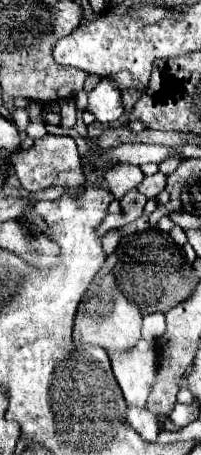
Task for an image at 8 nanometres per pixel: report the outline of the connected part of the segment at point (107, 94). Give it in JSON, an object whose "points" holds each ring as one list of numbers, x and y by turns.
{"points":[[102,79,92,93,88,93,88,107,90,113,96,115,100,123,114,123,122,117,122,89,112,79]]}

